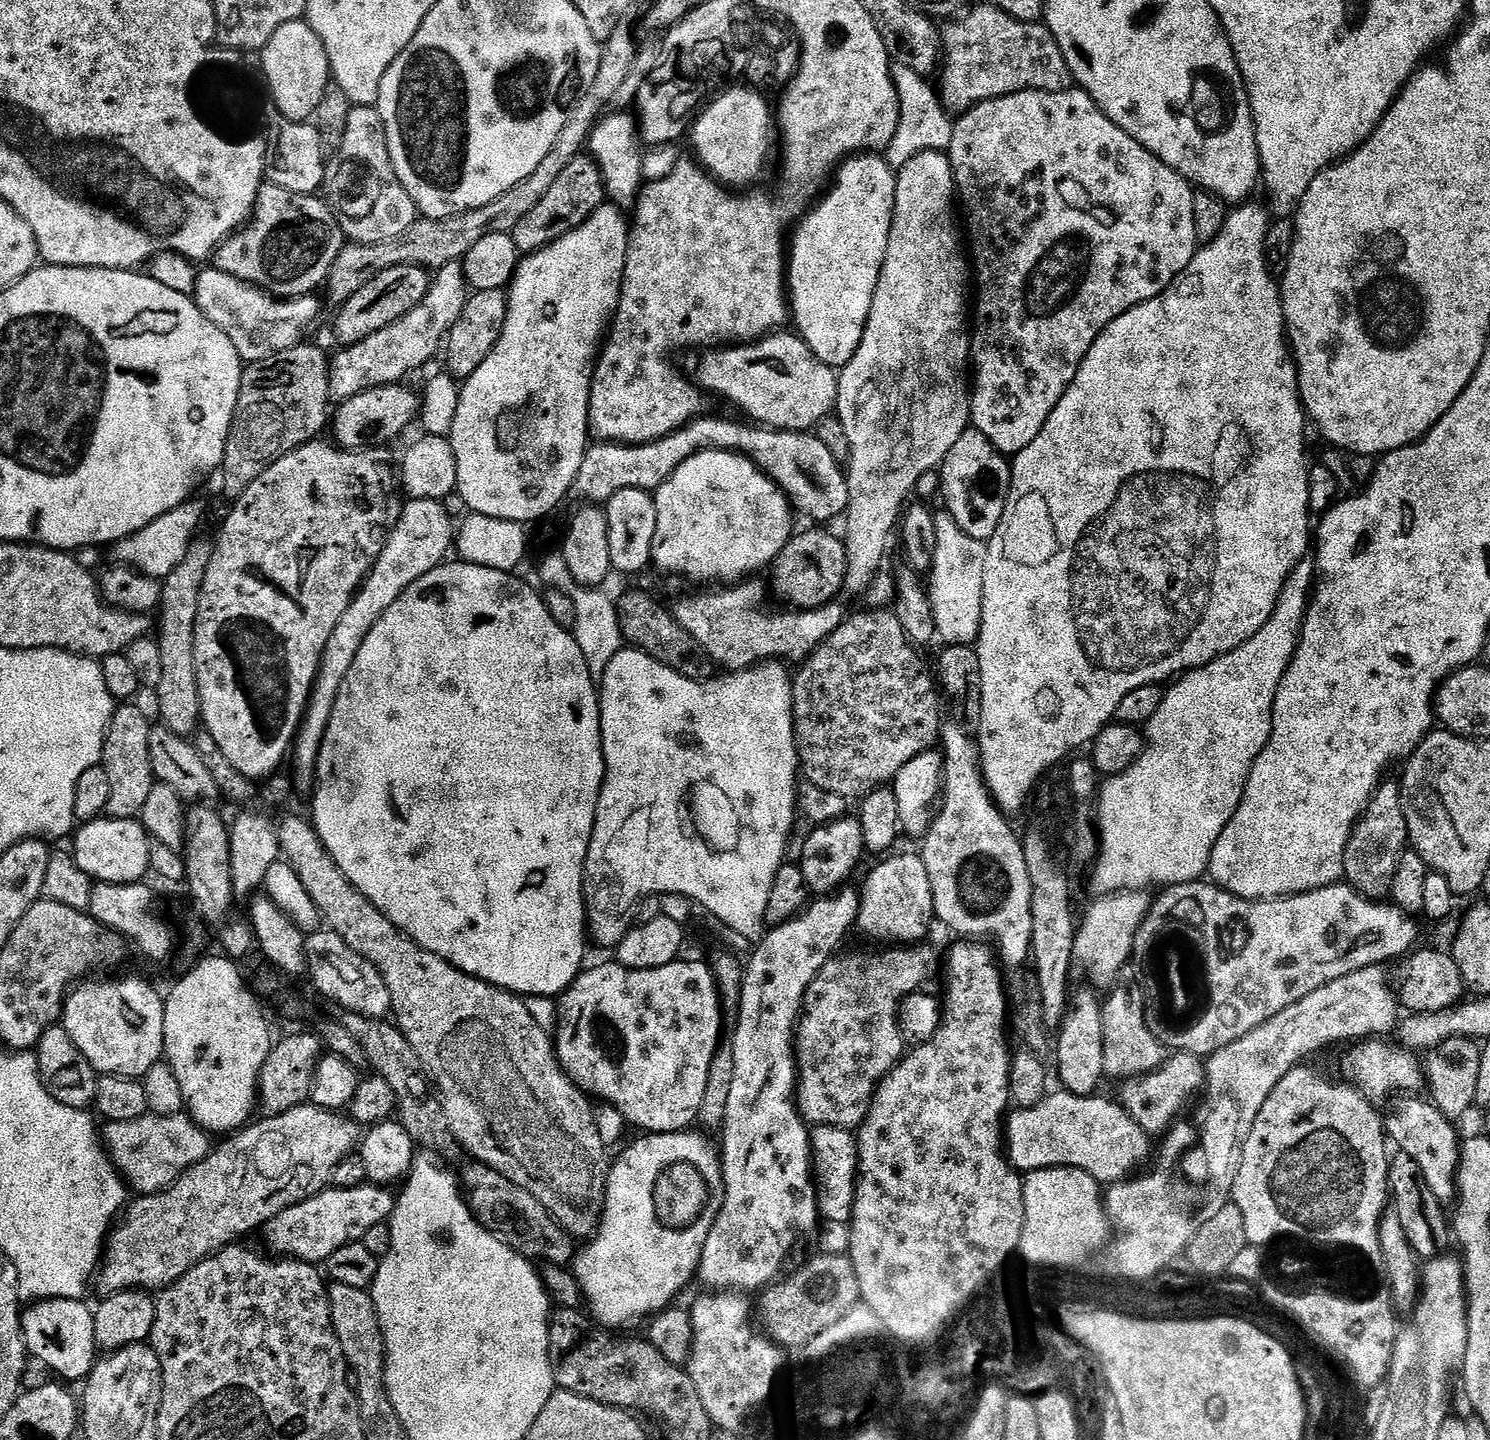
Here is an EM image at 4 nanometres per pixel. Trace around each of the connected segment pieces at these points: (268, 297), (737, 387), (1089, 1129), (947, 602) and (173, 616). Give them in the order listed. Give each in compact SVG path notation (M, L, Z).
M209 266L197 278L194 291L196 305L202 314L206 314L206 318L210 318L210 322L214 322L230 342L234 342L234 350L238 350L241 361L248 364L256 364L259 360L290 350L307 337L304 335L308 328L314 327L320 316L319 298L316 294L308 295L312 296L300 294L295 300L282 300L215 266Z
M777 330L759 340L741 343L739 346L724 346L719 350L708 350L696 364L694 380L705 393L713 392L724 400L729 400L736 408L745 412L749 421L782 432L807 432L815 429L822 420L833 415L836 406L837 373L827 368L808 349L799 335L788 330Z
M1056 1090L1053 1096L1045 1095L1032 1108L1017 1107L1006 1120L1006 1155L1009 1164L1021 1174L1043 1168L1086 1170L1086 1174L1093 1176L1102 1186L1119 1184L1139 1173L1145 1167L1143 1164L1147 1162L1148 1155L1149 1160L1153 1155L1153 1141L1148 1133L1142 1130L1142 1126L1138 1126L1138 1122L1128 1116L1128 1111L1122 1104L1115 1099L1103 1100L1102 1097L1100 1094L1075 1096L1073 1092Z
M947 510L935 513L934 534L936 549L932 551L932 571L927 573L928 599L938 608L938 632L941 637L975 637L980 627L980 610L984 597L984 567L988 545L978 538L970 538Z
M203 538L193 540L188 547L186 558L172 573L163 580L164 589L160 599L158 617L160 616L160 636L158 643L162 650L162 678L154 685L156 700L160 703L160 716L163 727L185 738L191 737L200 719L200 687L196 677L194 662L194 630L198 618L198 602L202 591L202 582L206 570L210 566L213 545Z

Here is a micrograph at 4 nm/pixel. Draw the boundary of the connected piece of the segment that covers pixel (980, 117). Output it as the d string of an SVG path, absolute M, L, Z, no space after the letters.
M1073 86L1065 92L1015 92L1009 96L999 96L987 100L963 113L952 125L950 146L946 155L956 179L958 204L964 207L962 224L968 227L966 240L972 243L970 256L974 261L974 288L980 293L974 296L974 323L970 328L972 341L971 363L974 365L974 383L970 388L972 401L971 427L983 434L999 452L1015 458L1046 426L1054 406L1062 394L1074 382L1082 358L1094 346L1102 330L1114 318L1128 312L1134 306L1162 294L1174 282L1174 278L1196 257L1198 241L1194 230L1193 185L1183 180L1177 172L1170 170L1150 150L1146 150L1137 140L1130 138L1101 108L1094 103L1087 92Z

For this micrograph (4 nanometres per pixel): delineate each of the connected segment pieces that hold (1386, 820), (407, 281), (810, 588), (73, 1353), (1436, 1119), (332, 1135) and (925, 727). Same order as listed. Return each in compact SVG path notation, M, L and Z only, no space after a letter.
M1385 779L1372 795L1368 807L1364 809L1364 815L1357 820L1352 837L1348 840L1344 855L1344 876L1347 883L1361 896L1377 902L1383 901L1389 895L1396 867L1407 844L1408 827L1404 817L1404 802L1400 799L1400 785L1395 779Z
M413 264L382 270L382 274L366 282L366 286L358 290L358 294L339 305L340 313L336 316L336 336L341 340L339 343L347 346L354 342L362 342L370 338L370 334L378 334L378 330L410 314L410 310L414 310L414 306L418 306L422 298L426 298L429 283L429 269L419 268Z
M812 526L812 529L809 530L809 532L800 532L797 531L795 535L793 535L792 539L788 541L787 546L783 550L780 551L779 554L777 554L776 559L772 561L770 565L770 573L772 572L772 584L770 580L770 588L773 593L776 592L780 596L785 596L786 599L789 600L791 607L796 610L803 610L805 608L823 608L835 601L837 599L836 596L839 594L839 592L843 593L845 591L844 587L844 579L846 578L846 574L848 573L848 552L844 548L844 542L843 539L839 535L836 536L832 532L823 532L823 527L820 526Z
M38 1300L29 1303L20 1317L20 1329L24 1335L24 1346L29 1357L41 1360L52 1372L57 1372L59 1379L87 1381L98 1359L98 1347L94 1336L93 1309L87 1308L84 1300Z
M1400 1098L1395 1101L1396 1109L1386 1116L1386 1136L1399 1151L1405 1152L1418 1162L1429 1192L1448 1206L1456 1198L1456 1166L1460 1162L1462 1136L1456 1133L1457 1125L1437 1110L1436 1105L1416 1098Z
M309 1102L285 1112L277 1111L269 1120L257 1119L229 1135L213 1147L190 1170L186 1170L173 1184L152 1196L141 1195L127 1205L122 1219L111 1229L98 1272L104 1294L139 1290L163 1290L195 1264L235 1244L247 1232L263 1229L270 1218L282 1210L316 1196L332 1184L332 1175L347 1156L357 1151L362 1140L362 1128L355 1120L345 1118L336 1110L318 1108Z
M867 611L845 618L799 665L800 673L795 673L792 682L796 749L803 779L830 794L849 798L863 798L875 788L891 785L910 758L937 747L942 727L941 721L936 721L940 708L932 697L924 664L916 657L917 649L909 644L895 611Z

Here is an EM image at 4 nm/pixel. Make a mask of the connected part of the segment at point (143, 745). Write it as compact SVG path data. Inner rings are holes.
M133 703L119 705L108 724L104 739L102 767L110 785L110 798L107 799L105 813L109 819L135 819L146 804L147 795L156 783L149 758L149 734L152 729L145 714Z

